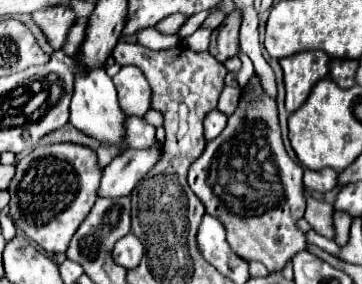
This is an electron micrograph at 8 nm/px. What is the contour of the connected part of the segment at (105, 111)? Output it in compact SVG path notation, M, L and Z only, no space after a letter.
M106 67L96 69L84 69L76 73L74 77L74 93L70 103L70 123L84 131L86 135L92 135L100 139L102 143L120 143L124 135L124 113L118 107L116 89L112 83L112 77L106 73Z

